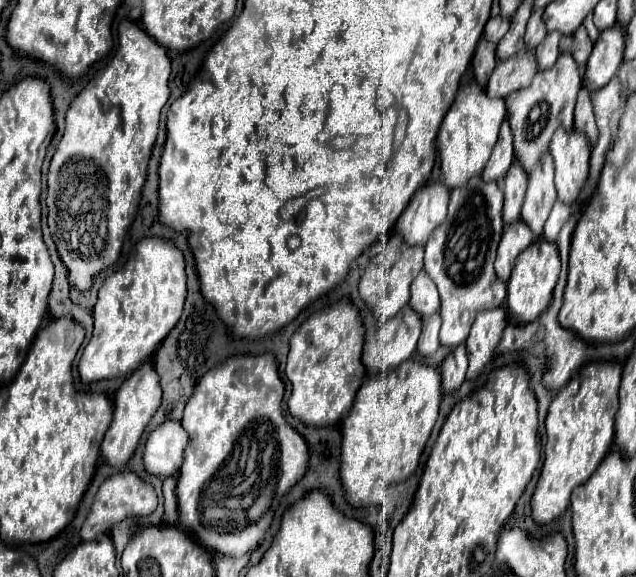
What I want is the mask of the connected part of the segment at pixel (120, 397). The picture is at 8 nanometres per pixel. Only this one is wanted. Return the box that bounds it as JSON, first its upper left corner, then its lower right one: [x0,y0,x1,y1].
[102,361,162,467]

